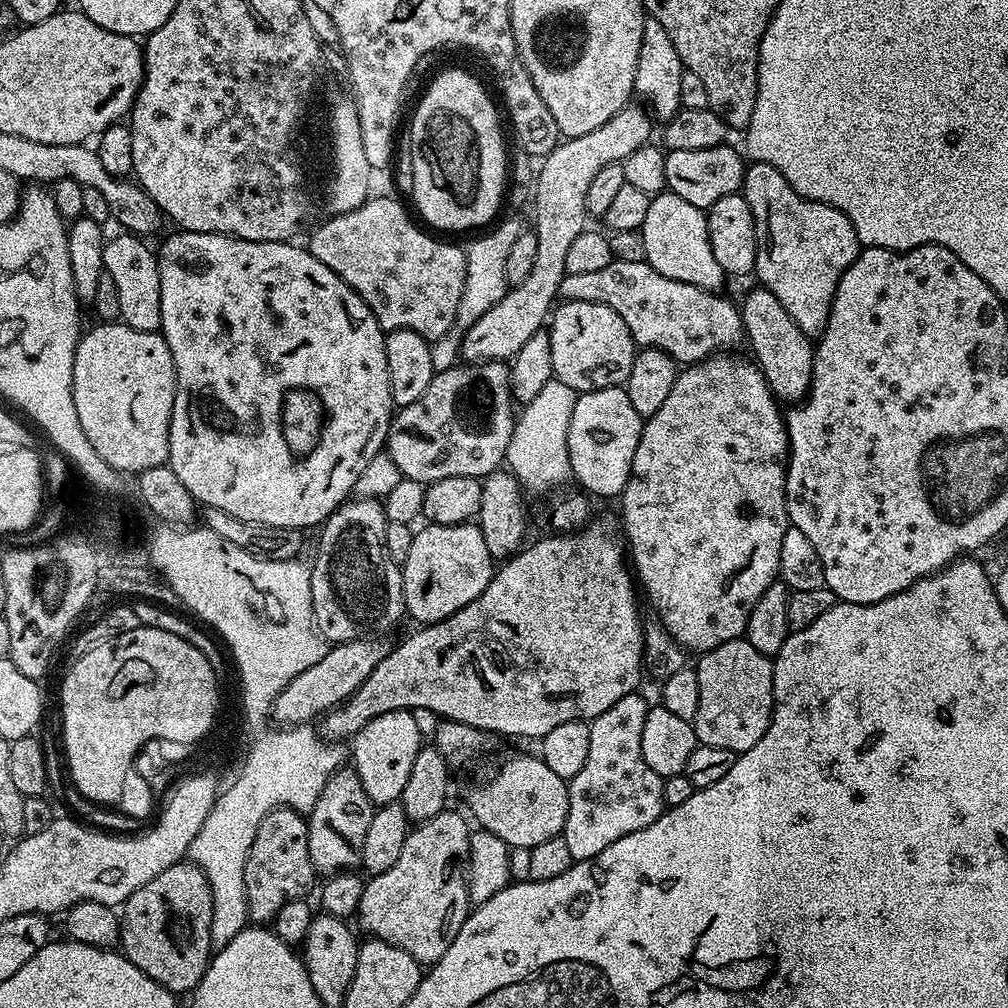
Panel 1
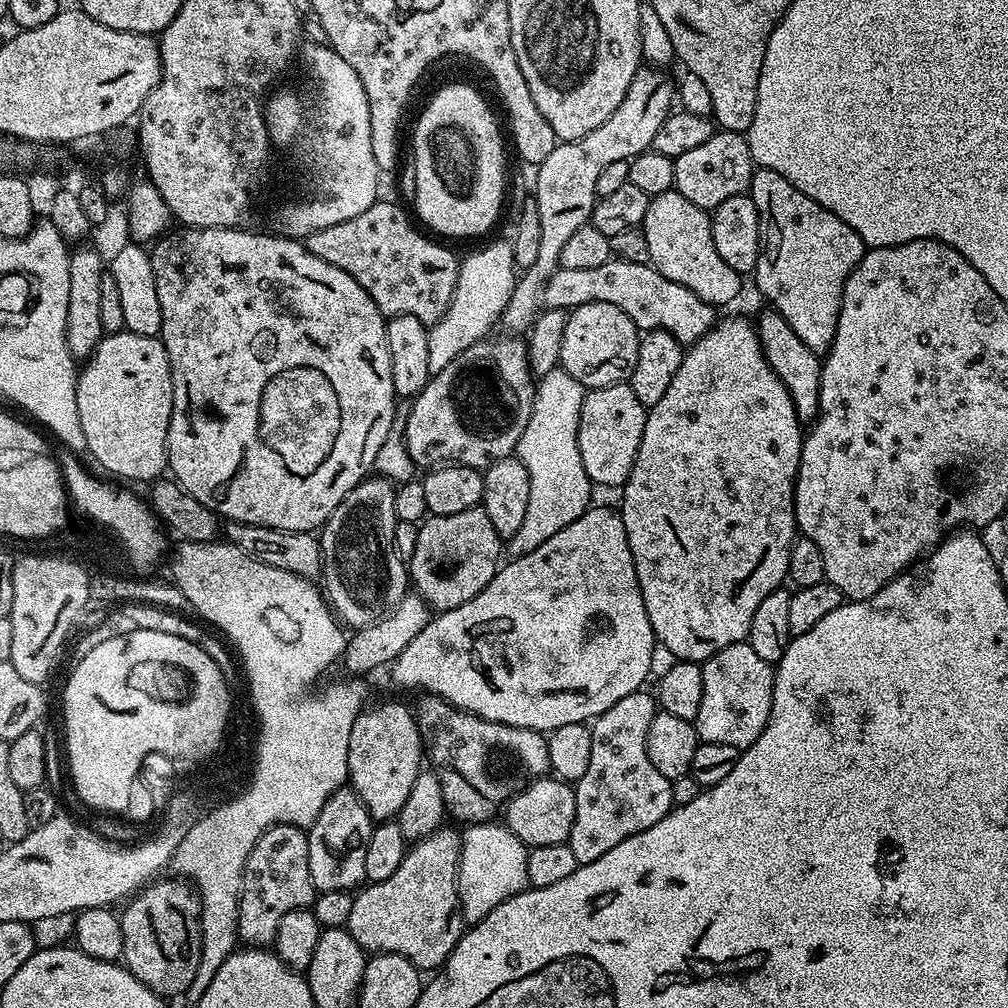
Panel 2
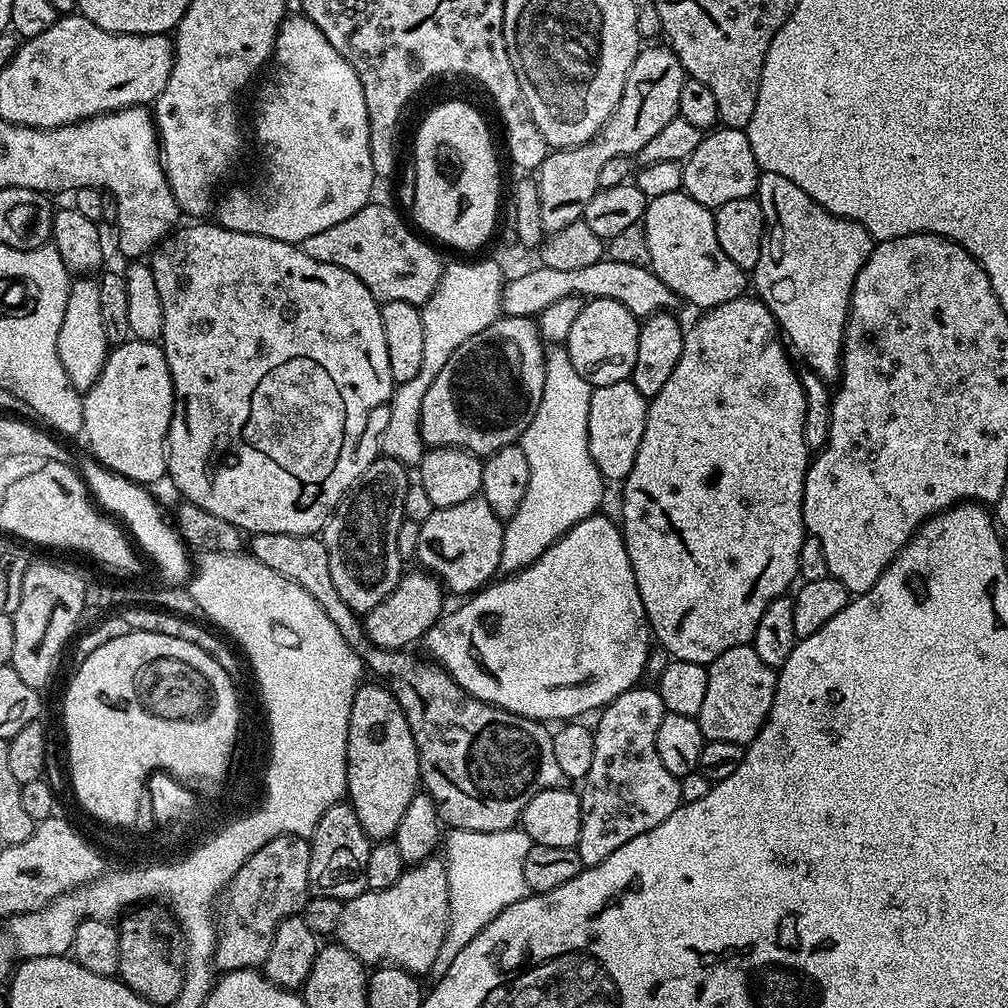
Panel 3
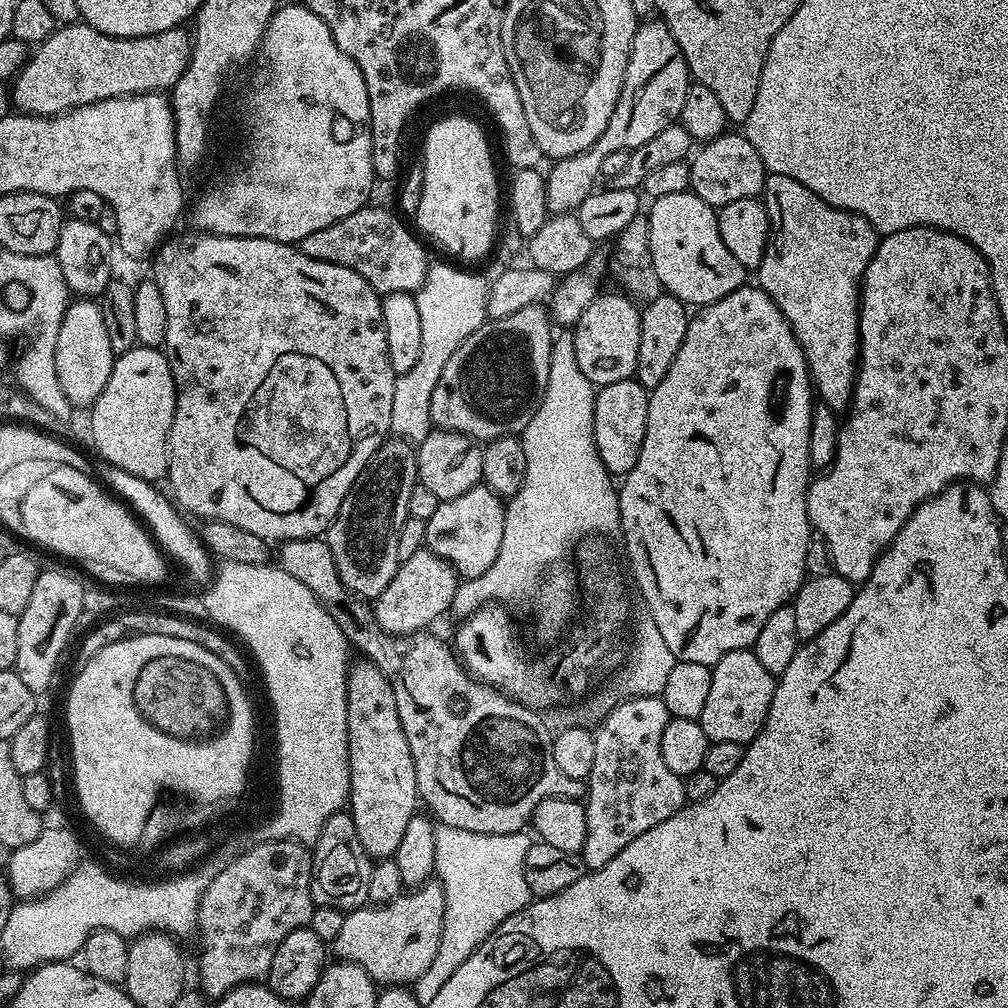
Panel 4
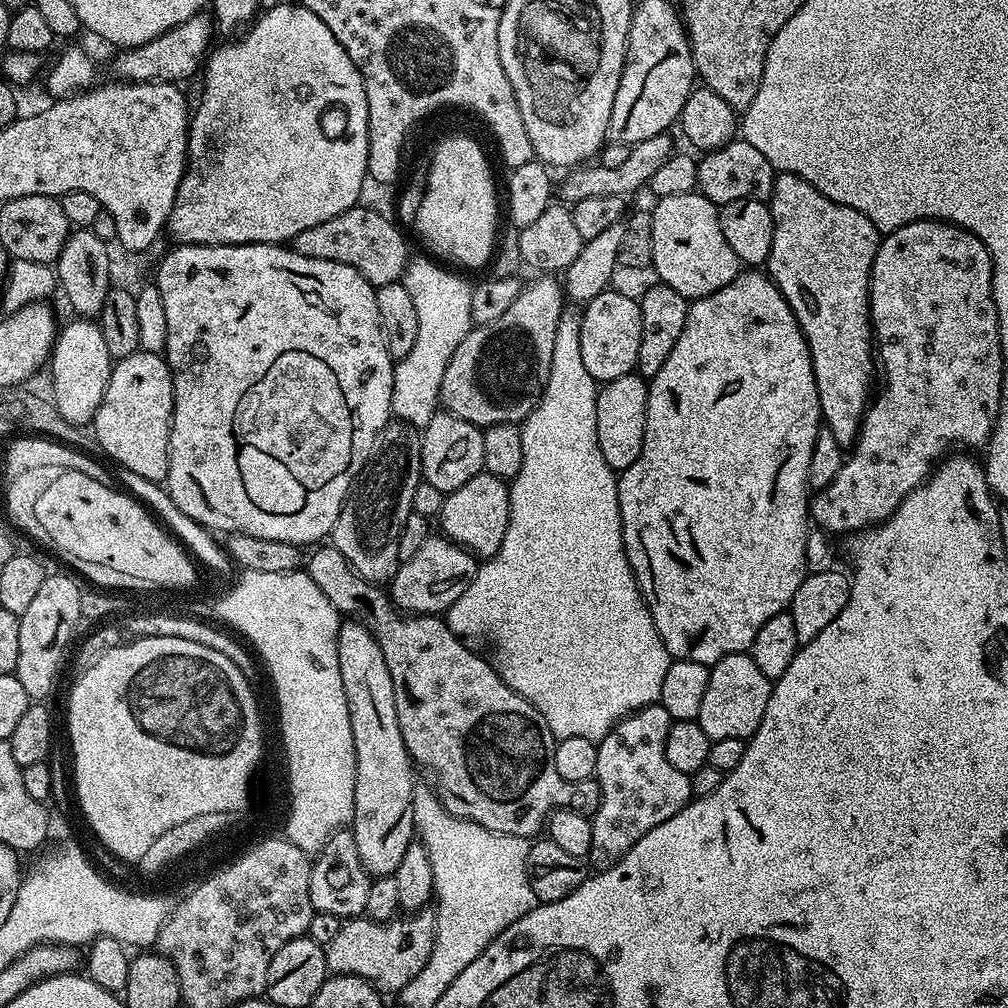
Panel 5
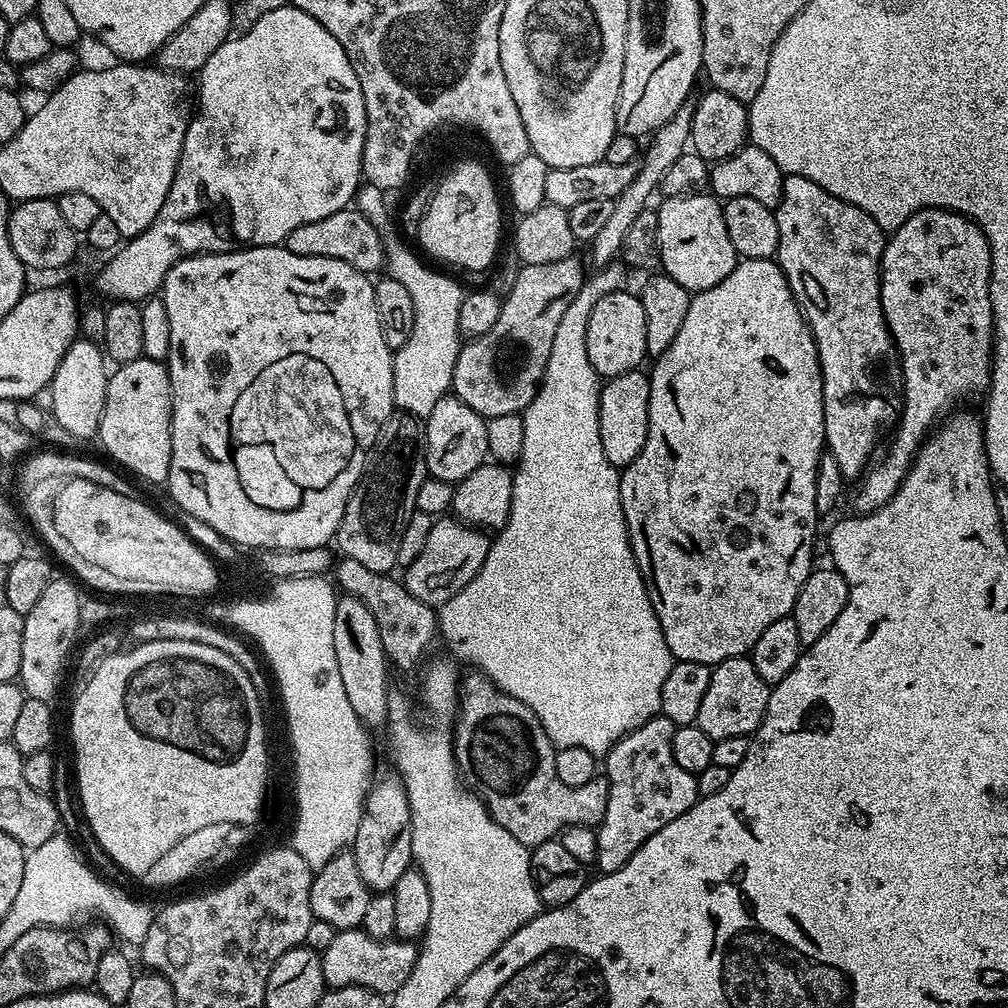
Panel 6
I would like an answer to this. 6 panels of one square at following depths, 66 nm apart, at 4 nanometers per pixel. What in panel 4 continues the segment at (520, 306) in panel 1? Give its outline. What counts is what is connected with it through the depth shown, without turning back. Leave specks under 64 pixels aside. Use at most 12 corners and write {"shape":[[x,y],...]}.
{"shape":[[663,20],[634,34],[594,146],[555,161],[549,213],[575,213],[602,158],[677,123],[688,63]]}

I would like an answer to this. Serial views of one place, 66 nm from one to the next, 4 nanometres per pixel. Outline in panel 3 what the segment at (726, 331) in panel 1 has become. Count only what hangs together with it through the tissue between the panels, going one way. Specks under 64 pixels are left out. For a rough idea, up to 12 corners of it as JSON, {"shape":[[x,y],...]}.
{"shape":[[605,258],[583,270],[535,266],[498,293],[506,316],[539,317],[578,296],[637,318],[678,297],[651,267]]}

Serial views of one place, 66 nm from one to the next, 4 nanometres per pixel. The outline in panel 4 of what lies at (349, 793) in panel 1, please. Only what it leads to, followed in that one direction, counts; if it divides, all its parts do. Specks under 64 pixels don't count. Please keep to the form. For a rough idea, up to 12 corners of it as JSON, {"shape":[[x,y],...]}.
{"shape":[[351,811],[326,818],[312,852],[312,902],[369,903],[373,861]]}

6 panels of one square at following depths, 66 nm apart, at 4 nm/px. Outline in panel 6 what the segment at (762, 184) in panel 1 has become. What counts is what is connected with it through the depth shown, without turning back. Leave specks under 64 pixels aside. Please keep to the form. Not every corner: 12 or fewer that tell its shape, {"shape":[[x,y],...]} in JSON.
{"shape":[[785,175],[774,259],[820,359],[824,442],[859,478],[904,406],[885,229]]}

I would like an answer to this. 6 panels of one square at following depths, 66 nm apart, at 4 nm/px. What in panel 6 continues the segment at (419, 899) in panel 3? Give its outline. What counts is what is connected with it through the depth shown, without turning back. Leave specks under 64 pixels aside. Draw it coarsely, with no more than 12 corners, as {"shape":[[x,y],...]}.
{"shape":[[337,931],[320,961],[328,988],[391,994],[415,943]]}

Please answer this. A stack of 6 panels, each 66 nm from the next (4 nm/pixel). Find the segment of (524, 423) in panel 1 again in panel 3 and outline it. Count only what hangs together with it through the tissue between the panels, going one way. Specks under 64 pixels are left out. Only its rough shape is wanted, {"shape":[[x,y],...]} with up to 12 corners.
{"shape":[[567,347],[544,357],[530,462],[504,525],[501,569],[533,564],[601,511],[588,449],[592,385]]}

